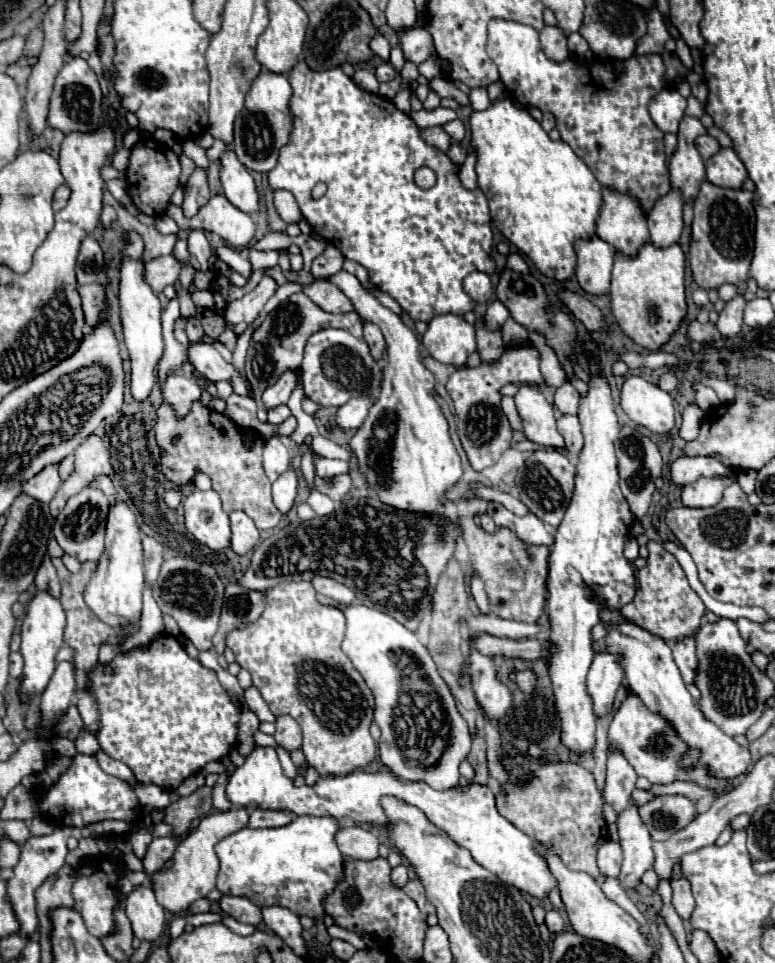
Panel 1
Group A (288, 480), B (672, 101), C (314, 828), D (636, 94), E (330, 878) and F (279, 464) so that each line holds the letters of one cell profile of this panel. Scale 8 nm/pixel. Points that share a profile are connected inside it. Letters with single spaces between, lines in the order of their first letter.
A
B
C E
D
F

